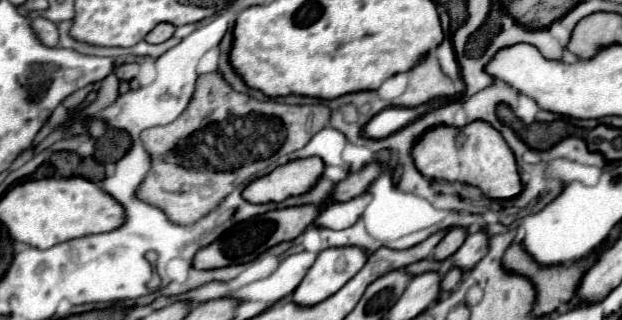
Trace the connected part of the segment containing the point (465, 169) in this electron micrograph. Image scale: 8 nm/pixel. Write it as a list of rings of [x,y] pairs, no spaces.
[[[473,121],[461,129],[457,127],[433,127],[413,147],[413,159],[417,169],[429,179],[459,181],[479,187],[489,199],[513,199],[523,191],[521,175],[515,163],[515,155],[505,139],[489,123]]]

